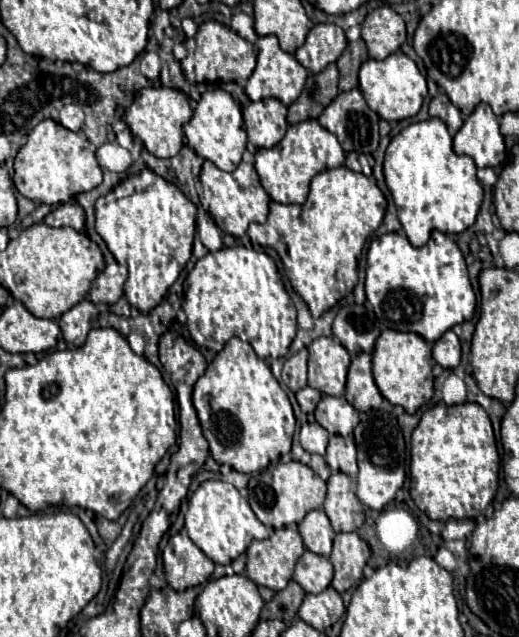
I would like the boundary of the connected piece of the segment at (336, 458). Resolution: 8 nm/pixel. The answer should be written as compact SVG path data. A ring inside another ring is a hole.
M332 434L328 440L328 452L326 452L326 462L334 472L344 472L348 476L356 476L356 448L350 438Z

